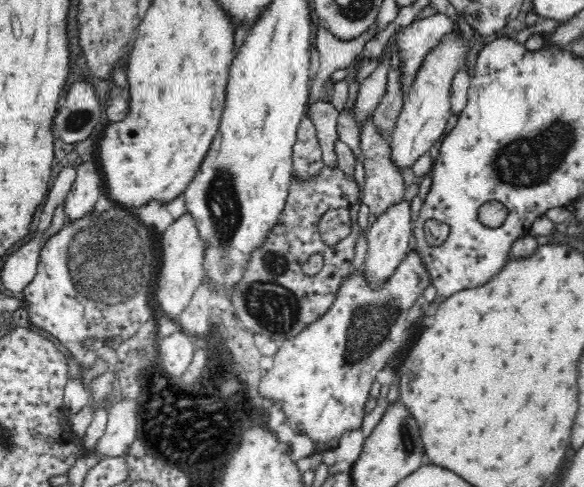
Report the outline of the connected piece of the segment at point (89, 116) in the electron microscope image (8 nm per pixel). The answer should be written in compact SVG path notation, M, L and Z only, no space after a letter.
M74 82L58 103L52 132L65 143L77 143L89 137L101 119L103 109L95 88L87 82Z

